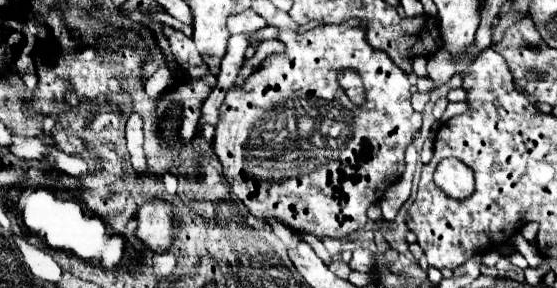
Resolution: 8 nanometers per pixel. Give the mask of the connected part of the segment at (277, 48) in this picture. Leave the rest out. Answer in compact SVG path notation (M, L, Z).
M263 40L259 46L257 46L257 52L255 56L249 60L251 62L251 68L249 72L255 72L255 68L259 68L259 64L273 52L281 52L283 50L283 44L279 40Z

